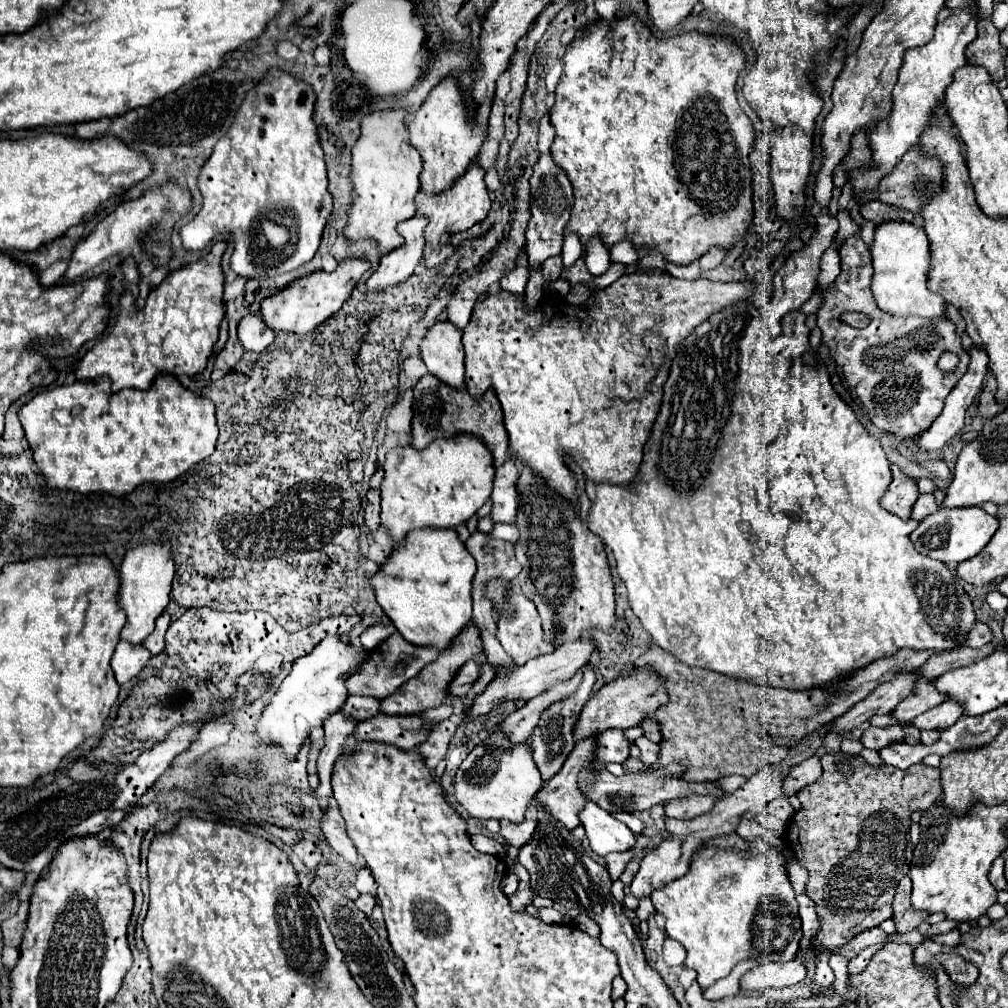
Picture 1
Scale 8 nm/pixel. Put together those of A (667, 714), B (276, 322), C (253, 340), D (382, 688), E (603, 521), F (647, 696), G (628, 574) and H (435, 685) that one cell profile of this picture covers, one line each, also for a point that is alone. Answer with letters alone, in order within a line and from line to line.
A
B
C
D
E G
F
H

